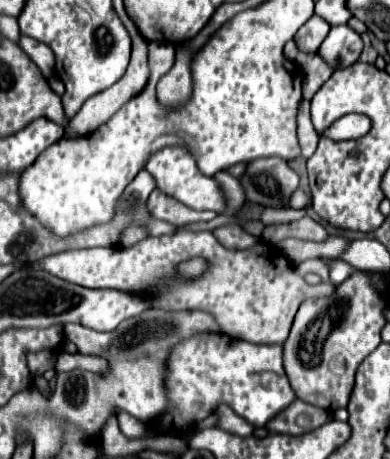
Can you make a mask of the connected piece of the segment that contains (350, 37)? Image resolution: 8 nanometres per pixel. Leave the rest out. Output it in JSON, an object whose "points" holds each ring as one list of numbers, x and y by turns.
{"points":[[344,24,330,28,330,34,322,42,318,54,324,56,324,60,328,60,334,70,340,70,352,66,360,58,362,46,362,38]]}

